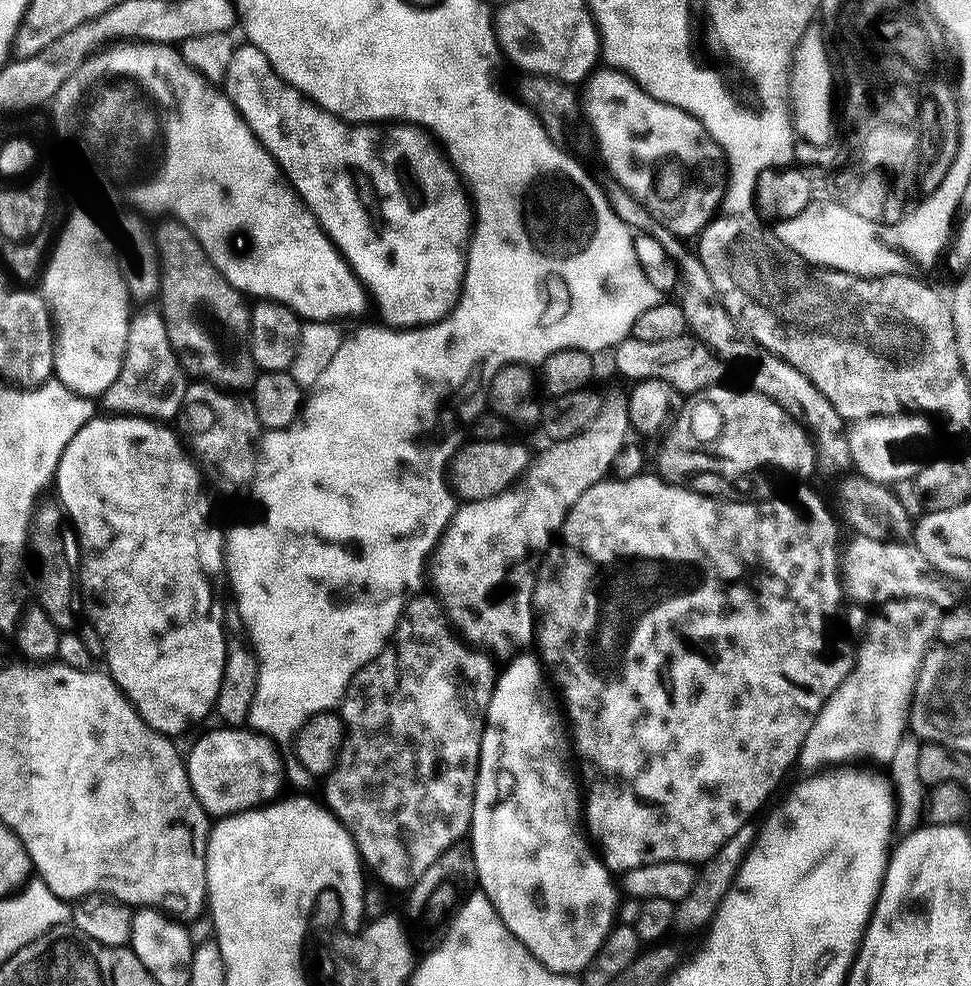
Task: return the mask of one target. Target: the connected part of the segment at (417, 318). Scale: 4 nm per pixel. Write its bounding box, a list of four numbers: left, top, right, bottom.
[222,42,474,330]

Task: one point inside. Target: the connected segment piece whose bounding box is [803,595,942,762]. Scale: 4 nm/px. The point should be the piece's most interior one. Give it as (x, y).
(868, 714)

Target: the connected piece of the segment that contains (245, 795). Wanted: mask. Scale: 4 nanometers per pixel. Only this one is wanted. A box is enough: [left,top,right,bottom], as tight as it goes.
[186,727,284,818]

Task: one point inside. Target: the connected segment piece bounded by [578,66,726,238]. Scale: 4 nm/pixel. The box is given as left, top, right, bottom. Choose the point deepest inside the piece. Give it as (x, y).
(665, 159)

